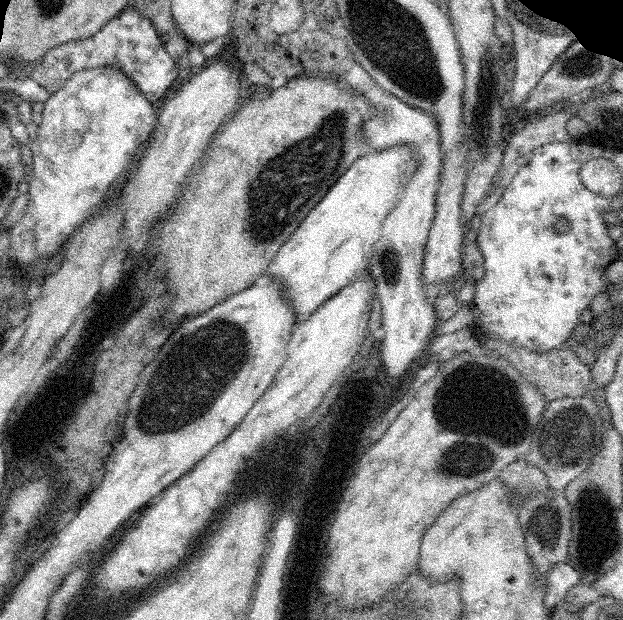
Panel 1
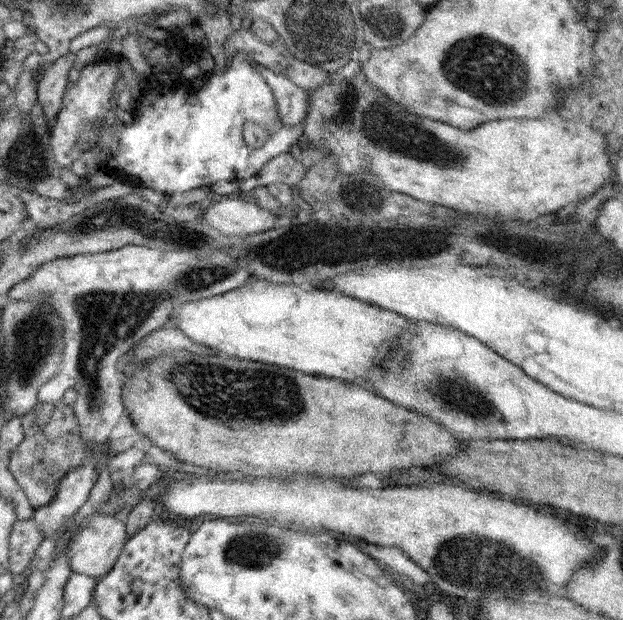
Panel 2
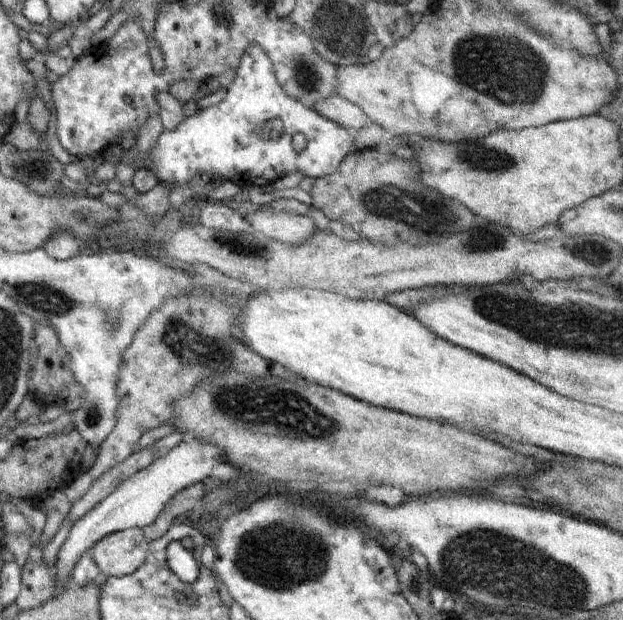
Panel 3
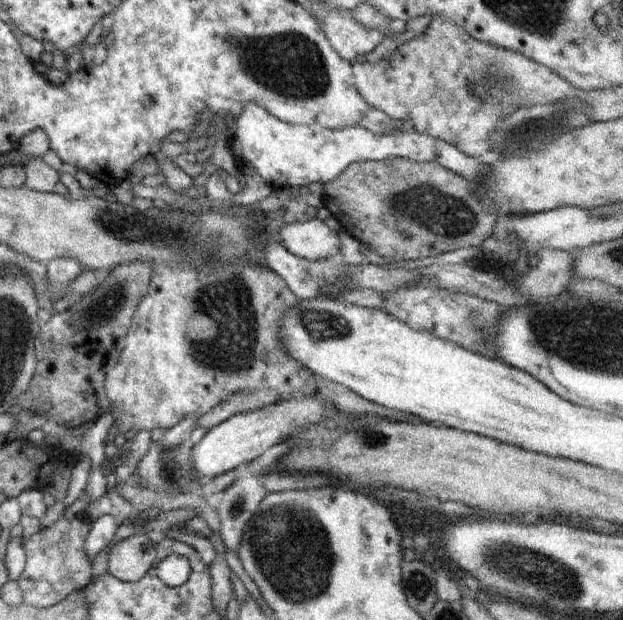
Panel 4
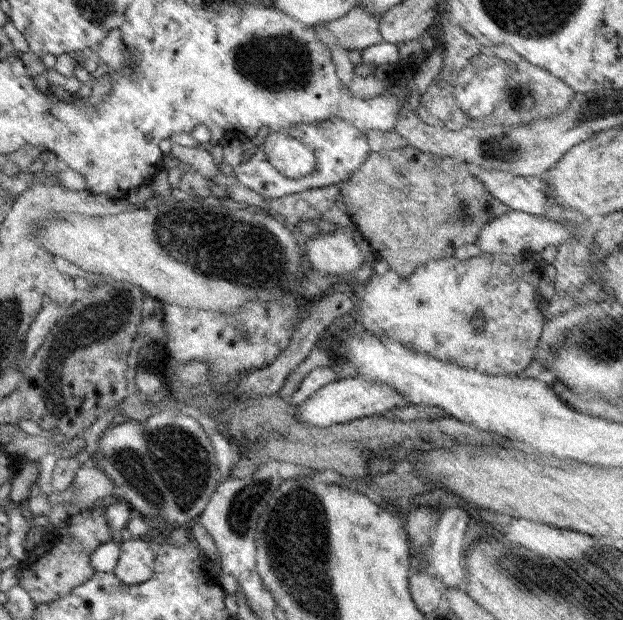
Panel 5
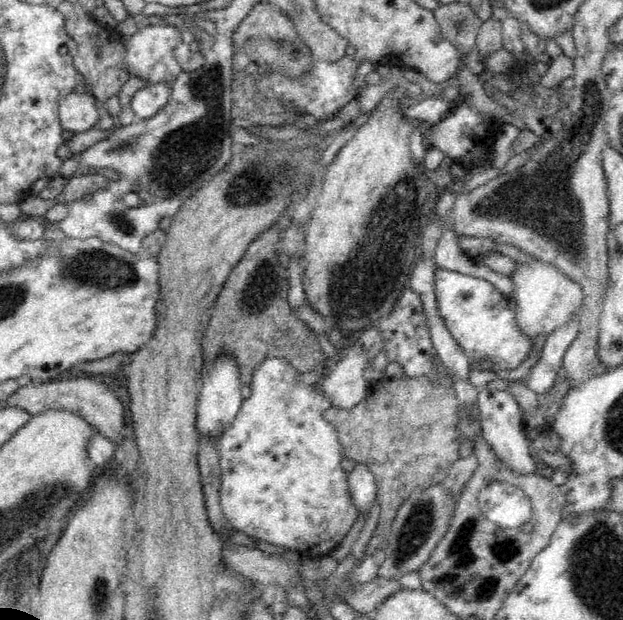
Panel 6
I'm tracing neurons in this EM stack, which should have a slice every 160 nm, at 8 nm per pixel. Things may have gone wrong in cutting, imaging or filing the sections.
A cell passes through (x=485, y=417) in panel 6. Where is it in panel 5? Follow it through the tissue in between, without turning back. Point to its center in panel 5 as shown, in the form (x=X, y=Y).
(x=252, y=67)

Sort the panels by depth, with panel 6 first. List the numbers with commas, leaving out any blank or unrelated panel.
6, 5, 4, 3, 2, 1

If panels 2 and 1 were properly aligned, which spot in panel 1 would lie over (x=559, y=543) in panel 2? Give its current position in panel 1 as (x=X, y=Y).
(x=3, y=436)

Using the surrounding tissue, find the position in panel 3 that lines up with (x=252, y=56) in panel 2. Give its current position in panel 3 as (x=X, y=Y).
(x=257, y=59)

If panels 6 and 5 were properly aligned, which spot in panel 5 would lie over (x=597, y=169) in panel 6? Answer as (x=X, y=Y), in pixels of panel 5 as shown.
(x=141, y=41)

